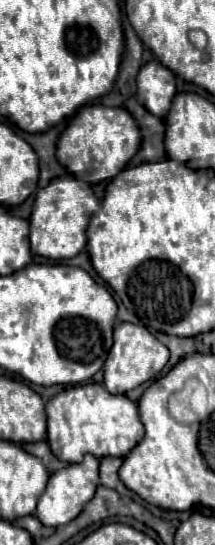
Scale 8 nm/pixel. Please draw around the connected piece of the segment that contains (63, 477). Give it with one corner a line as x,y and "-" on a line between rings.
86,454
84,460
80,464
70,464
62,470
56,470
50,474
48,486
38,502
36,508
36,516
44,526
66,526
72,518
76,518
80,514
80,510
84,508
86,502
92,500
96,486
98,486
98,458

